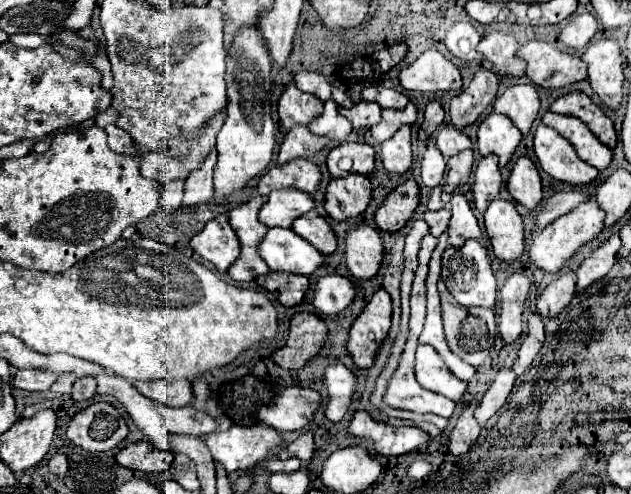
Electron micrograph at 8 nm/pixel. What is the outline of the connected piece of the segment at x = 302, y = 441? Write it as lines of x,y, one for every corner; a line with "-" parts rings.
312,431
300,435
298,439
294,439
292,443
288,443
284,449
280,449
278,459
288,459
288,457
298,457
302,461
308,461
312,457
314,451
314,439
312,439

